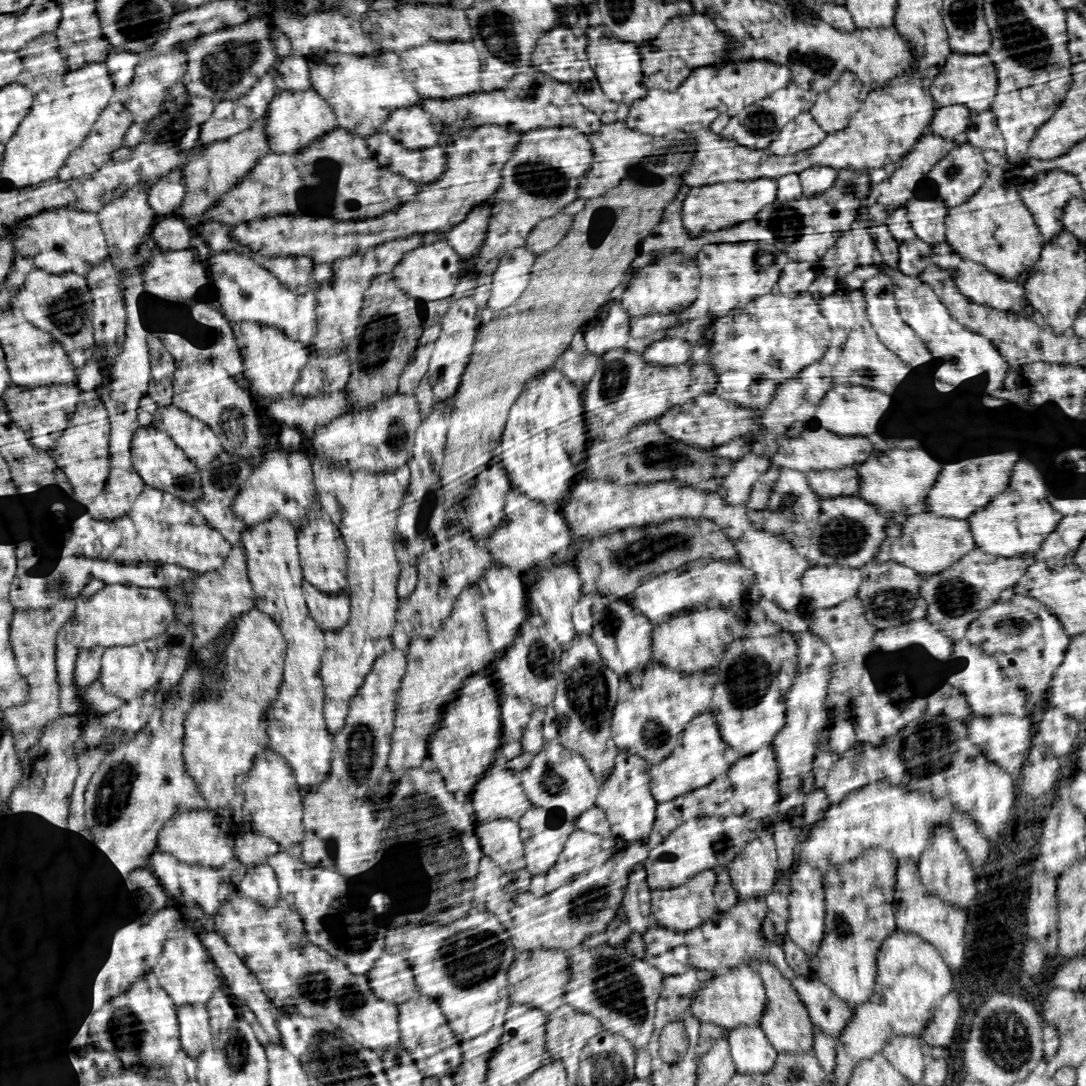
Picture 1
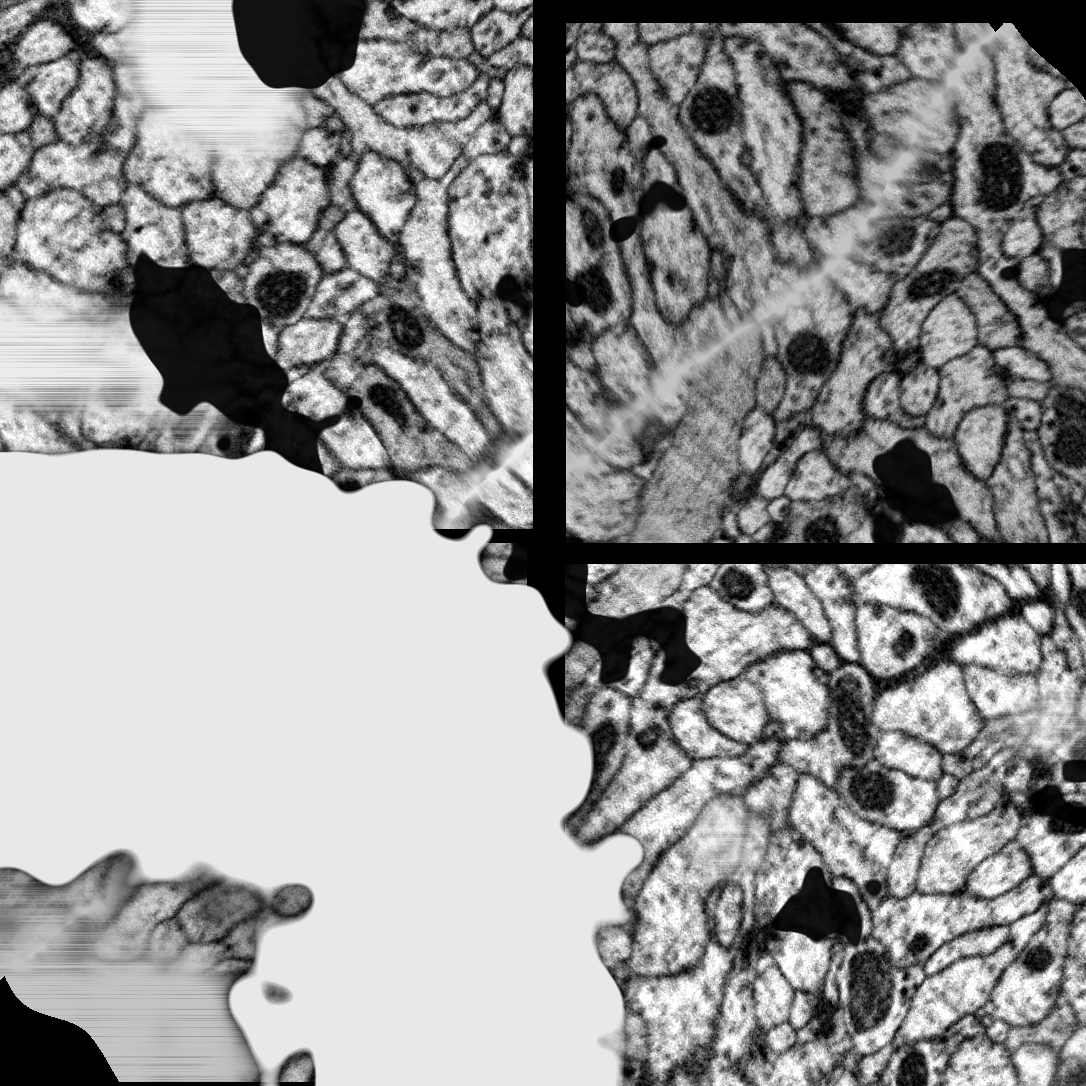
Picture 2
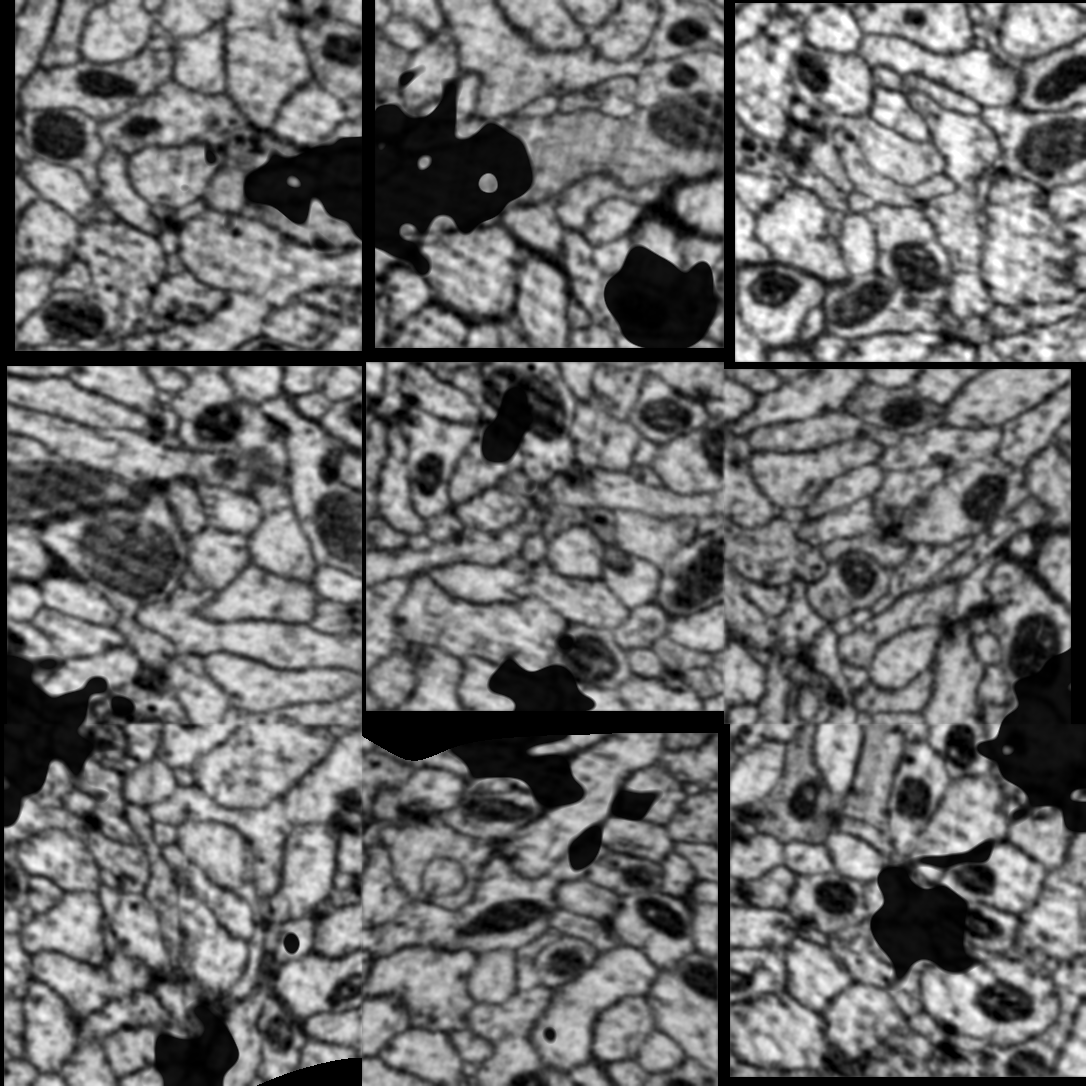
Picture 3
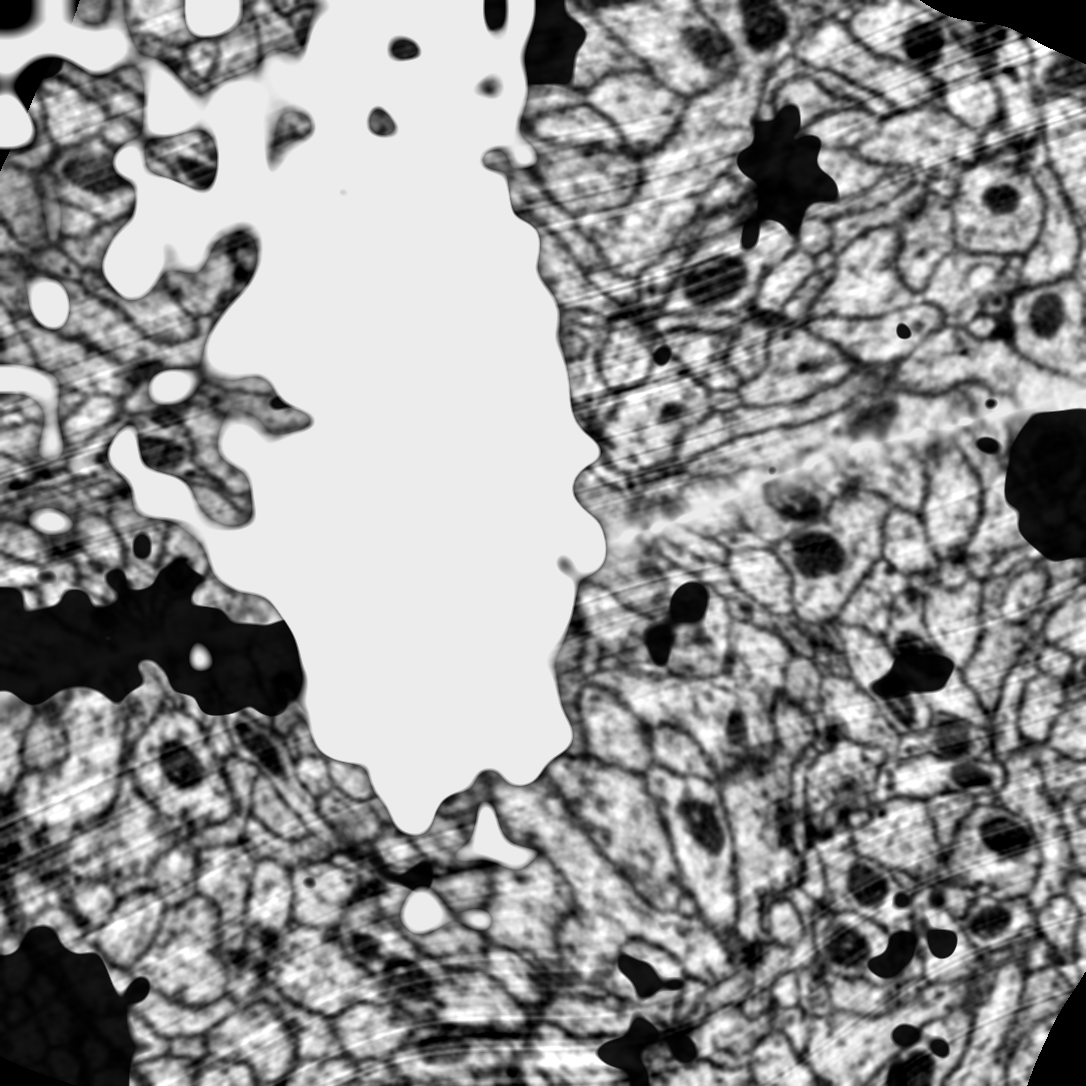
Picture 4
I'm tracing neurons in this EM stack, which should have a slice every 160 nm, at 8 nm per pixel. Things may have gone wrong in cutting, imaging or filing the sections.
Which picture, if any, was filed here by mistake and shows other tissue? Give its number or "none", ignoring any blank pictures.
none

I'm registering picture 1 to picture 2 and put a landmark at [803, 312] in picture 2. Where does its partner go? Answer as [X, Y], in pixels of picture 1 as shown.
[585, 167]

